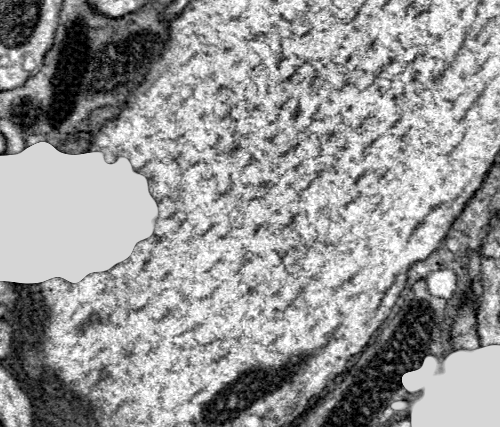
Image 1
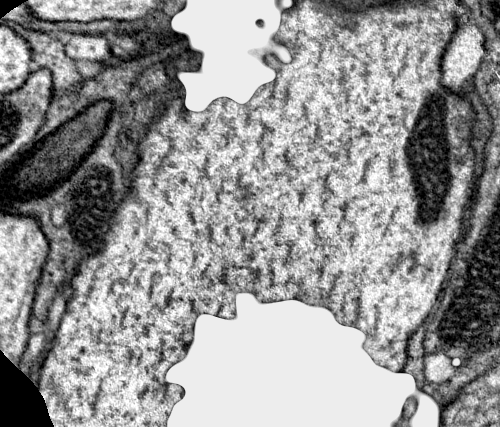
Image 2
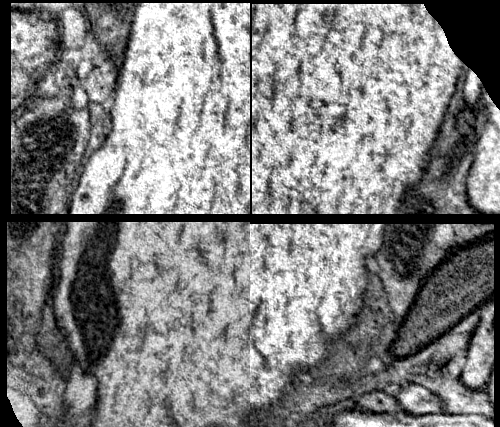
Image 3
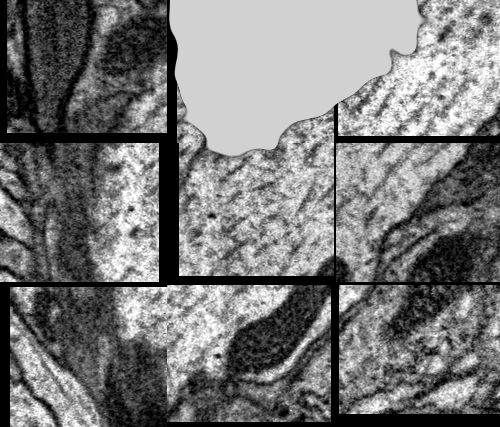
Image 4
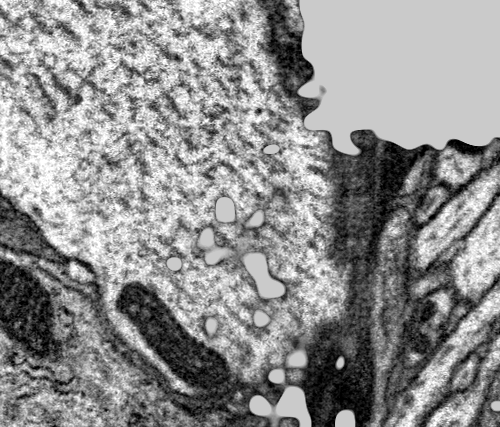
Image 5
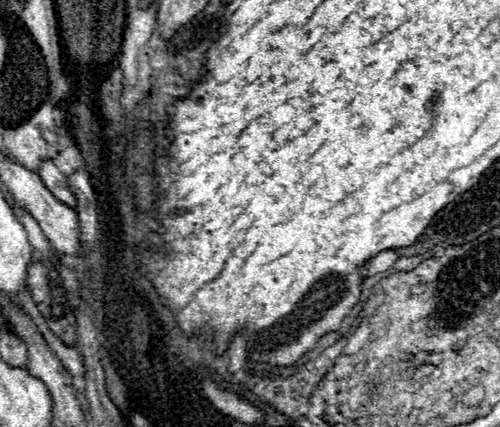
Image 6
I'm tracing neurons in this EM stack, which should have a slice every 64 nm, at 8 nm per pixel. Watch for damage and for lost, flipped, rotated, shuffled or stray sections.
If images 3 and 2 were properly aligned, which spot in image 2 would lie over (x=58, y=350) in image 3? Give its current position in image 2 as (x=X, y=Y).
(x=468, y=128)

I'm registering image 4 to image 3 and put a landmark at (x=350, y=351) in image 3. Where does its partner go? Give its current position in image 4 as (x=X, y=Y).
(x=55, y=165)

